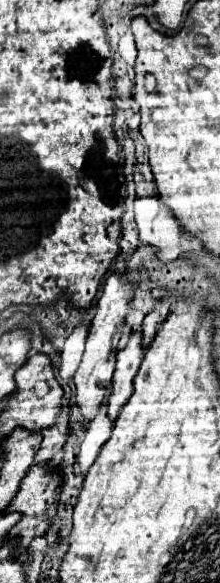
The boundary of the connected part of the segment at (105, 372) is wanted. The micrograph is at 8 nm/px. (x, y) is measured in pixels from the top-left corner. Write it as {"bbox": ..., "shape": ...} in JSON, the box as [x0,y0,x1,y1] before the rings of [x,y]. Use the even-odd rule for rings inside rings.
{"bbox":[74,274,134,422],"shape":[[[112,274],[112,276],[108,276],[108,280],[104,284],[104,290],[102,290],[102,296],[96,304],[96,316],[94,316],[92,326],[90,326],[90,334],[88,334],[88,340],[86,340],[86,350],[84,350],[80,368],[74,374],[76,406],[80,408],[80,414],[82,414],[84,422],[92,422],[96,418],[98,408],[104,402],[104,396],[108,394],[112,374],[114,374],[116,348],[118,348],[118,340],[122,336],[124,316],[130,310],[132,294],[134,294],[134,286],[130,284],[130,274],[126,274],[126,276]]]}

